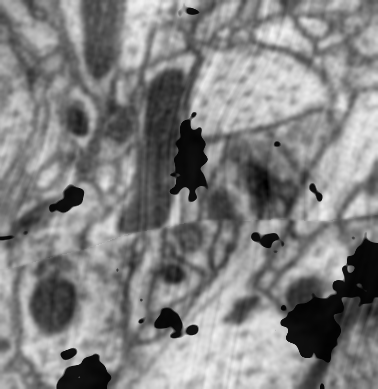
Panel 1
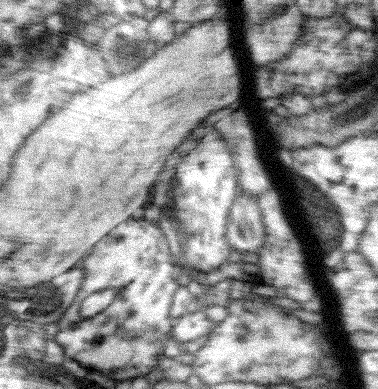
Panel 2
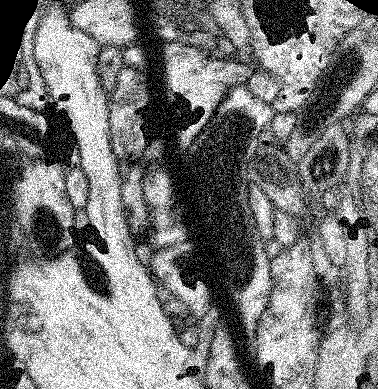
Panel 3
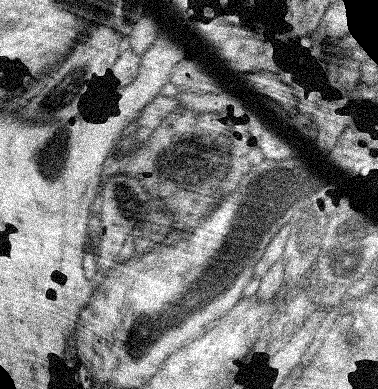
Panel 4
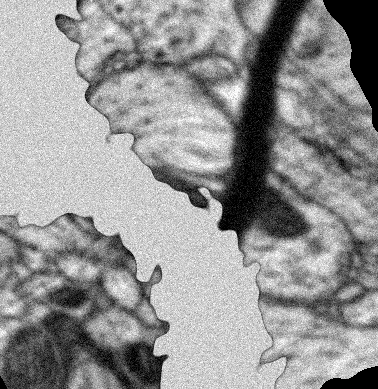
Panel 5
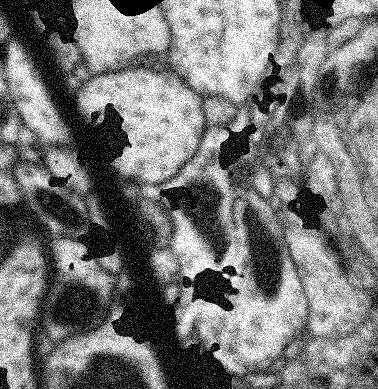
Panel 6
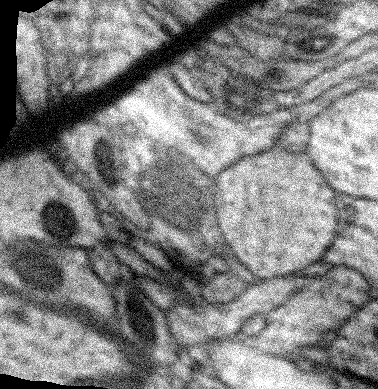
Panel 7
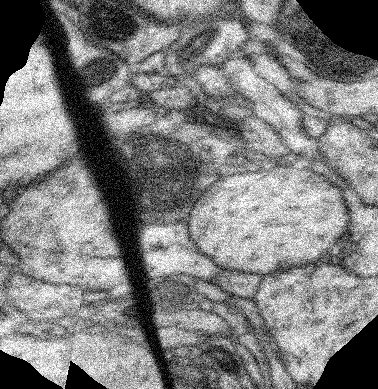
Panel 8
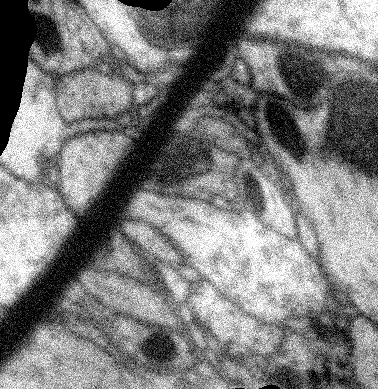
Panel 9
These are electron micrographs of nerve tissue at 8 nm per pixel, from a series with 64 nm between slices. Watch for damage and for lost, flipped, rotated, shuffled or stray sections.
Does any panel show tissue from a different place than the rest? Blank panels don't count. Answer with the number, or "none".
2

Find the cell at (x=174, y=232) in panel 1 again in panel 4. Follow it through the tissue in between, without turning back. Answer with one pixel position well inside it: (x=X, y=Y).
(x=179, y=165)

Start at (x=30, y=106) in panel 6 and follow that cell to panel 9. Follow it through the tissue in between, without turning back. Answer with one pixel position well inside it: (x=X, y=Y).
(x=108, y=14)

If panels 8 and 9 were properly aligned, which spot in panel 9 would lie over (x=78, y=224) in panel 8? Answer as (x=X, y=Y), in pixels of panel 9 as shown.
(x=275, y=269)

